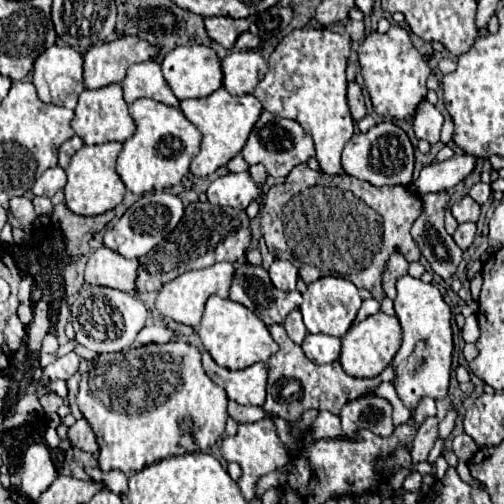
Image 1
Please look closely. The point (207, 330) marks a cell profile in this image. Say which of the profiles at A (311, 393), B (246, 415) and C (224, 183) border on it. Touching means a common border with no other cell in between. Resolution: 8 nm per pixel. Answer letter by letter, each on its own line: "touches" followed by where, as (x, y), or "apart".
A: touches (274, 341)
B: apart
C: apart

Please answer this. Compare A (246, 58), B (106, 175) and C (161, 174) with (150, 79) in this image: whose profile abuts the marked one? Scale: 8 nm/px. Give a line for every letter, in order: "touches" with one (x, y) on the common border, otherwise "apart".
A: apart
B: apart
C: touches (154, 99)

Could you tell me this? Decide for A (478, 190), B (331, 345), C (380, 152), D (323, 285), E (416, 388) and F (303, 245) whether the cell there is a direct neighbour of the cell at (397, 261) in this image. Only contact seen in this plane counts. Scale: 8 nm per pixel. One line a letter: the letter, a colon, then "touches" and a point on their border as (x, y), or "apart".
A: apart
B: apart
C: apart
D: apart
E: touches (395, 284)
F: touches (385, 265)

